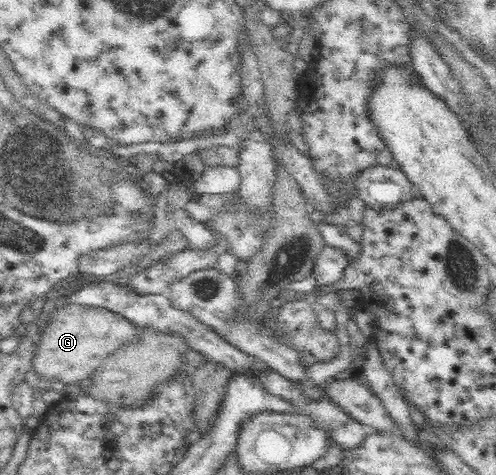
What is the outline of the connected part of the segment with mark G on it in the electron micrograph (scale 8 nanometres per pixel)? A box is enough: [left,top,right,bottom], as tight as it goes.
[33,304,144,386]

